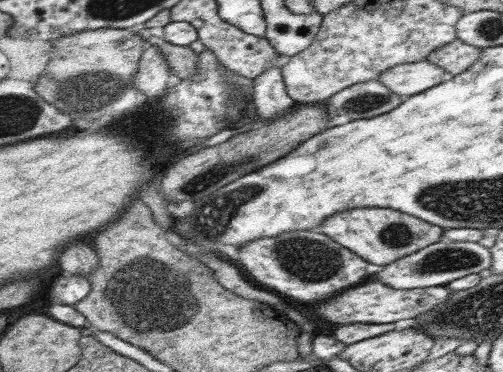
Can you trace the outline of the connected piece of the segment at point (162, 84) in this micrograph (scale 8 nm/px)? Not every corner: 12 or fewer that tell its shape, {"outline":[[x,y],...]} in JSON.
{"outline":[[159,47],[139,65],[139,90],[158,99],[174,81]]}

